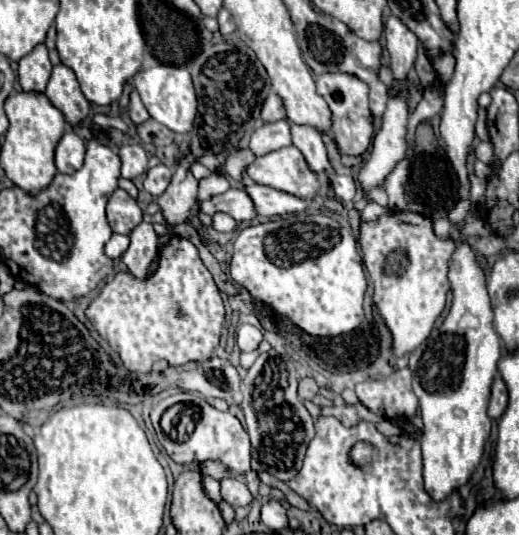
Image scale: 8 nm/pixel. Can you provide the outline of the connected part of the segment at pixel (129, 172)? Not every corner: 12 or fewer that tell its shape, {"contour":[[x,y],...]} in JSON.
{"contour":[[139,144],[119,146],[121,176],[133,180],[147,172]]}

